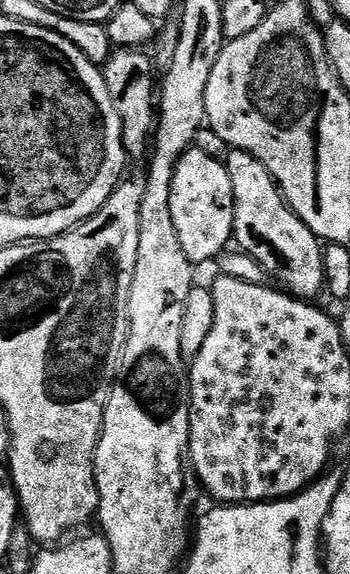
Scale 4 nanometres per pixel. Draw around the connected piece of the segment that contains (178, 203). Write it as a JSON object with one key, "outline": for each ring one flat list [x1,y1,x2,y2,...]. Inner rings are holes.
{"outline":[[196,148,186,150,185,155,177,161,175,176,171,180,171,220,175,220,175,232,179,232,179,244,190,262,200,264,217,258,225,250,233,236,233,189,231,176,221,158,207,156,207,152]]}

